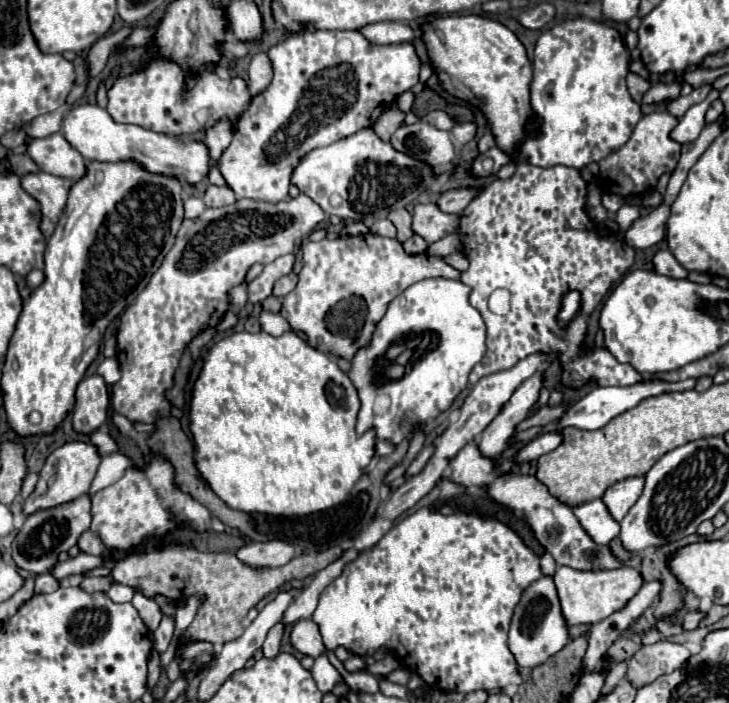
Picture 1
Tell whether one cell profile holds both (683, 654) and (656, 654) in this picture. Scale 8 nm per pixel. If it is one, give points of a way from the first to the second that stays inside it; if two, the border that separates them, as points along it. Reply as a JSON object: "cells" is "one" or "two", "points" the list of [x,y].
{"cells":"one","points":[[657,657]]}

